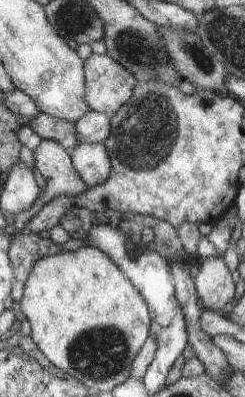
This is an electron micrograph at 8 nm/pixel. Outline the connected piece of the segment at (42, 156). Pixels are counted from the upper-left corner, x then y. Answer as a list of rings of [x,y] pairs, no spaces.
[[[43,139],[32,151],[35,169],[45,181],[45,190],[37,198],[41,202],[37,200],[35,208],[47,204],[55,196],[79,196],[89,188],[75,172],[69,151],[55,140]]]

